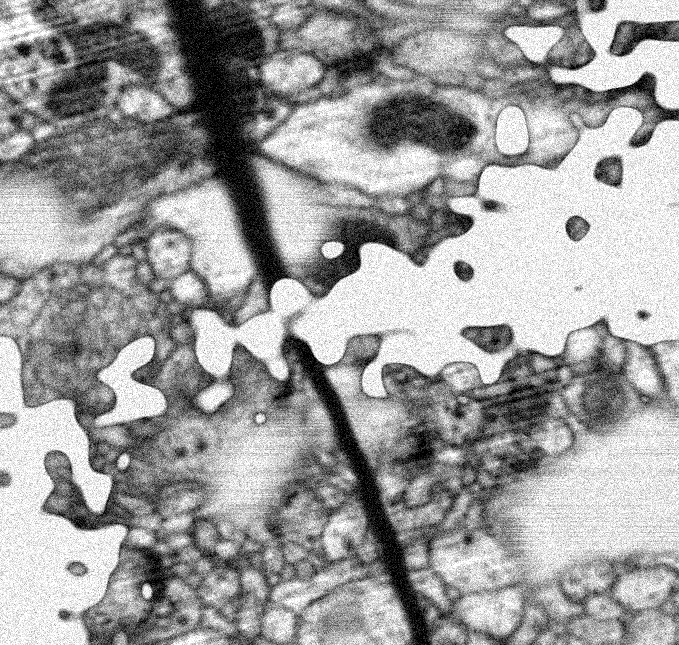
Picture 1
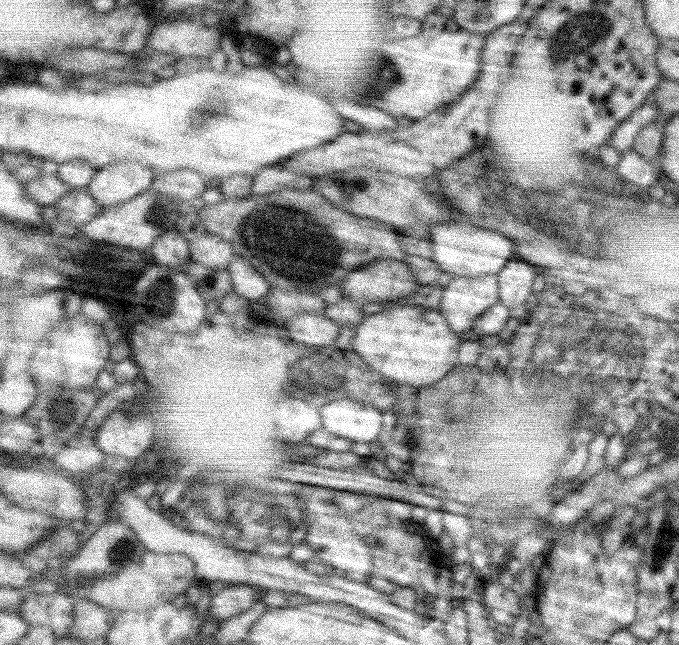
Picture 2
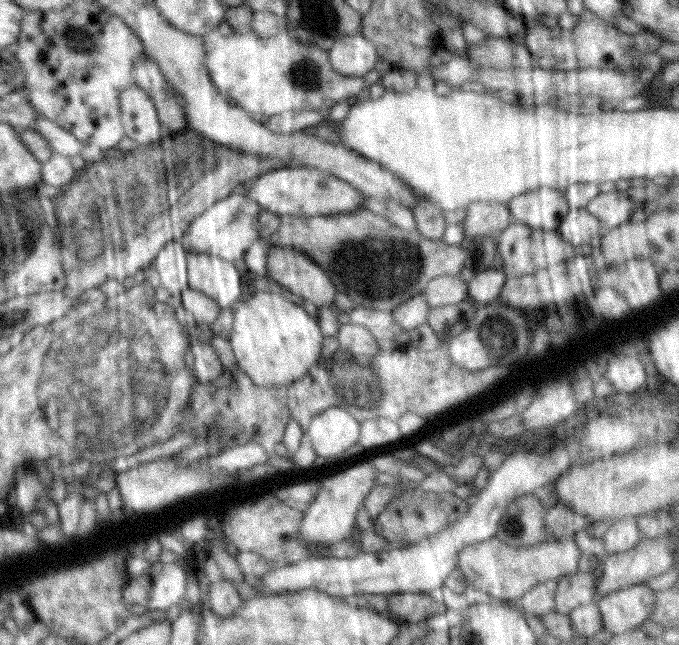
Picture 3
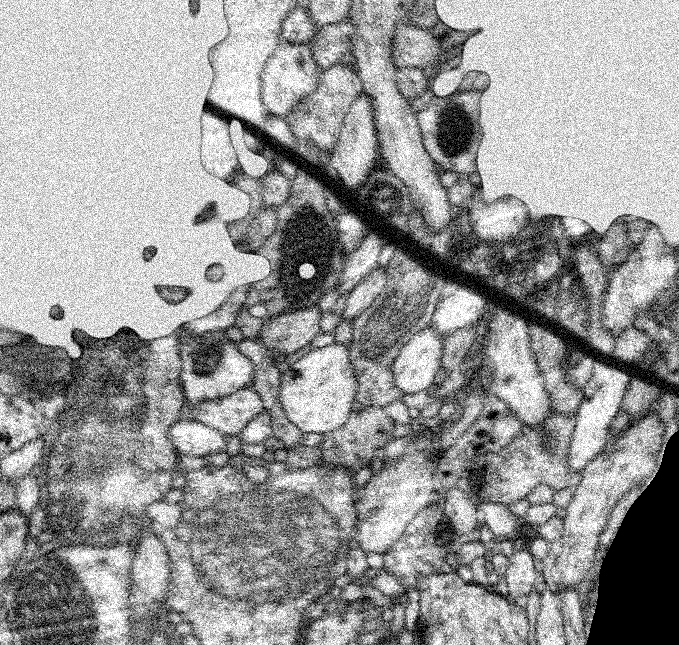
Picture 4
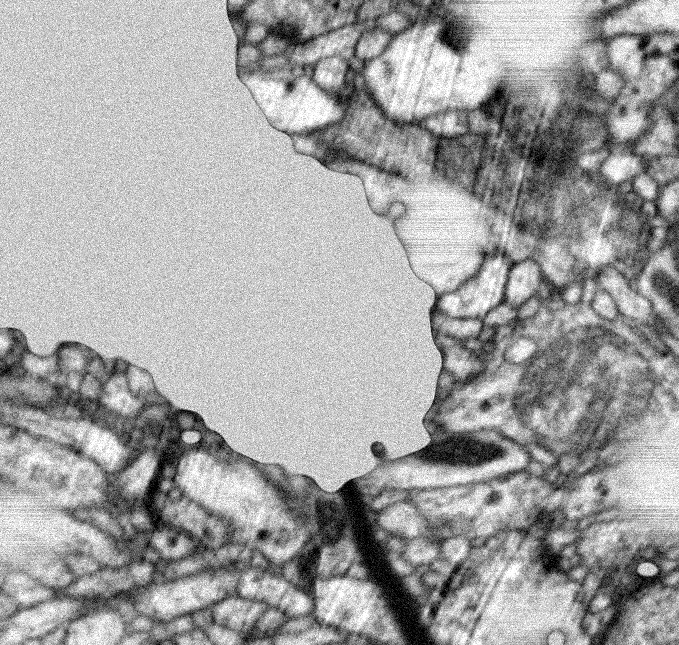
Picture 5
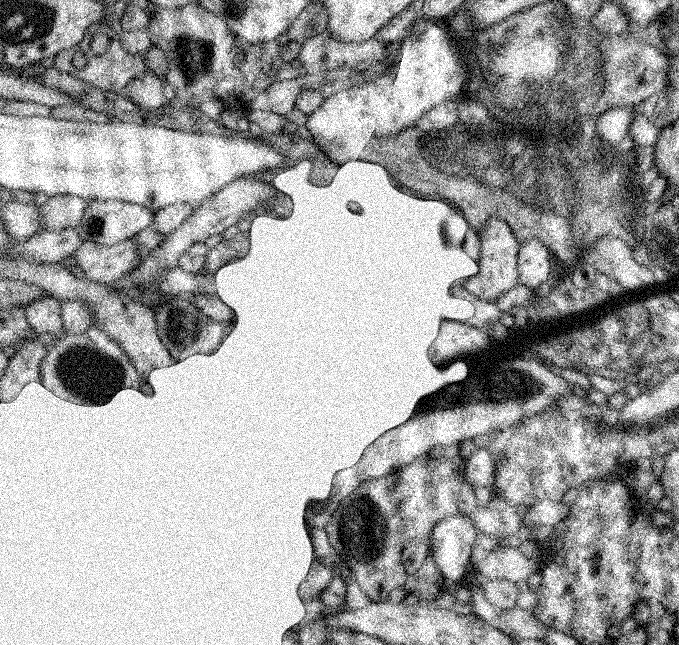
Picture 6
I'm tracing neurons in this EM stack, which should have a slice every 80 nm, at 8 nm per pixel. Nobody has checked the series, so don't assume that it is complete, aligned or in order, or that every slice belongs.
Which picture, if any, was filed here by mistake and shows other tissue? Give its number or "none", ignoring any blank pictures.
none

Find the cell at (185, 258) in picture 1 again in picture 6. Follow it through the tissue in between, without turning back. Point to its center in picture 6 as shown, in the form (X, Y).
(534, 263)

